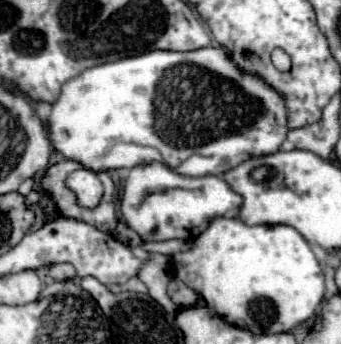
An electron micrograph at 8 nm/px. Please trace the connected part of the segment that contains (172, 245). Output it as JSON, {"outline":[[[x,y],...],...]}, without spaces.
{"outline":[[[167,240],[163,242],[148,242],[145,241],[143,248],[147,251],[161,253],[164,255],[173,255],[173,252],[183,252],[189,249],[186,241]]]}

